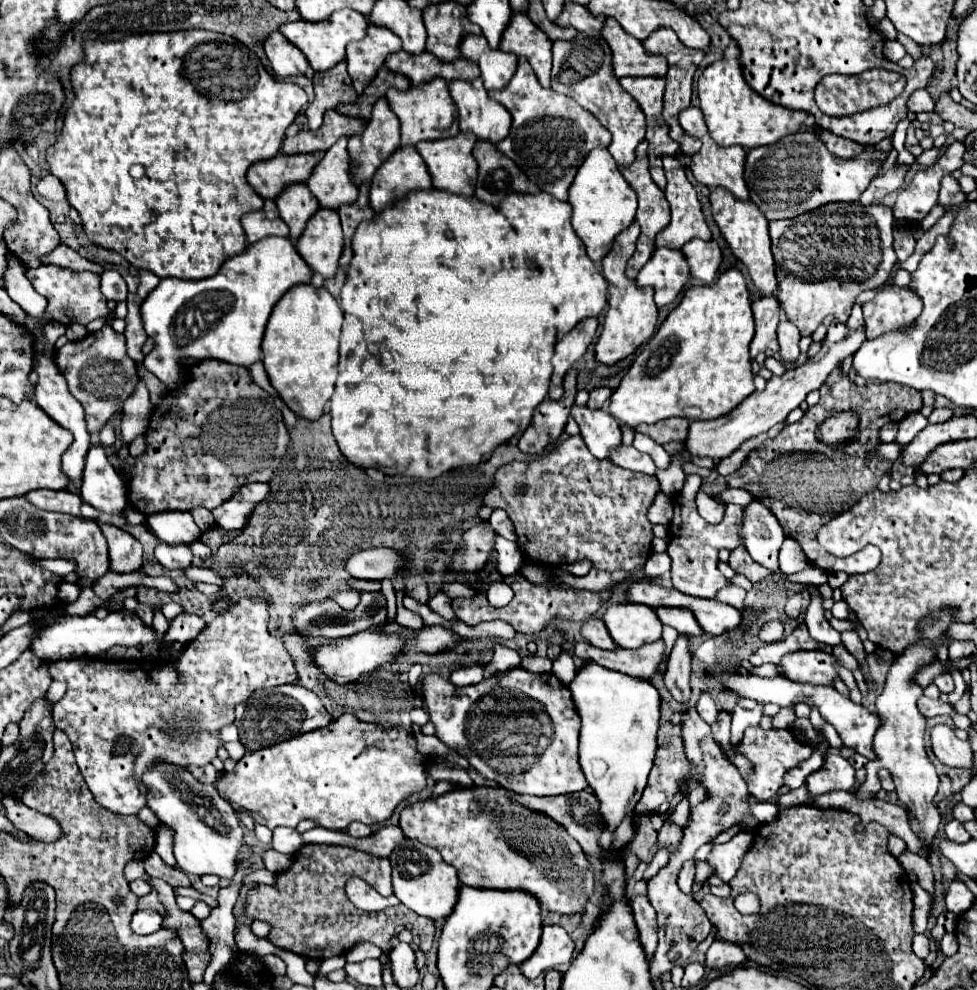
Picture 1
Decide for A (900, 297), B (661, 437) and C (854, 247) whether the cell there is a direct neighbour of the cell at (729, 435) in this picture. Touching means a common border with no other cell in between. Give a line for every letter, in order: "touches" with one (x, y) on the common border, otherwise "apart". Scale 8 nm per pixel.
A: touches (864, 332)
B: touches (687, 431)
C: touches (840, 321)

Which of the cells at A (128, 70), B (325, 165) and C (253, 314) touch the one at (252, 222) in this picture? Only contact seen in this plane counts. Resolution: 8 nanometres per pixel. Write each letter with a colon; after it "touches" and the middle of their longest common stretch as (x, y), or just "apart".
A: touches (245, 215)
B: apart
C: touches (268, 236)

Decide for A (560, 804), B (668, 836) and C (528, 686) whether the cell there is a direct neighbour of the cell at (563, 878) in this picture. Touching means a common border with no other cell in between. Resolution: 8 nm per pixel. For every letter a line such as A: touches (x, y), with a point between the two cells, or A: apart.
A: touches (553, 820)
B: apart
C: touches (509, 788)

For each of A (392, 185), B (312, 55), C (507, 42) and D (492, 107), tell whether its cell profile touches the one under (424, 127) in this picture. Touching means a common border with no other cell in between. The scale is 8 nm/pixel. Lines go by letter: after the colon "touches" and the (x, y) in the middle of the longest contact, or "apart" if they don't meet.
A: touches (408, 146)
B: apart
C: apart
D: touches (454, 105)

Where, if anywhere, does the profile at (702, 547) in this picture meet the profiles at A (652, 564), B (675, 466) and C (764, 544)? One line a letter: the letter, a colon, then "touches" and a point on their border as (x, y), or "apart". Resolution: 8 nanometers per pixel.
A: touches (670, 560)
B: touches (682, 488)
C: touches (741, 527)

